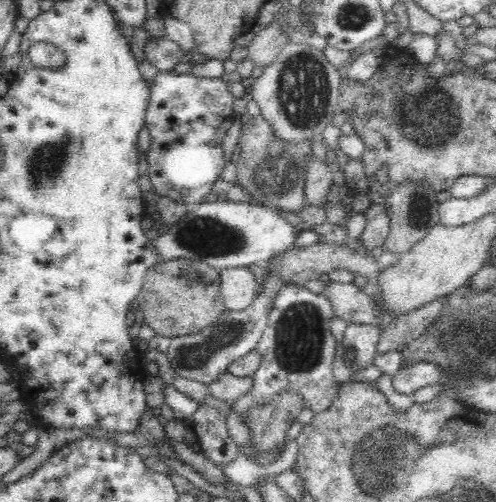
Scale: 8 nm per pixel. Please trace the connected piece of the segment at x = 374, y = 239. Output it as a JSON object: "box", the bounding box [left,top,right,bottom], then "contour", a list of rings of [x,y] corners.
{"box":[361,203,390,249],"contour":[[[365,203],[363,207],[366,218],[366,226],[361,237],[363,245],[369,249],[384,245],[390,233],[389,210],[374,203]]]}

